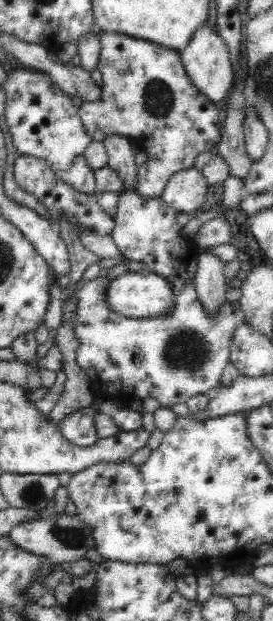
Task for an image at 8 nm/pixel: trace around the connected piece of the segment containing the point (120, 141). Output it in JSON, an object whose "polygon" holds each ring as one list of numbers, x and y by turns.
{"polygon":[[109,136,103,144,107,153,106,166,115,171,123,181,120,193,138,193,136,178,139,167,135,163,134,155,137,145,123,136]]}

